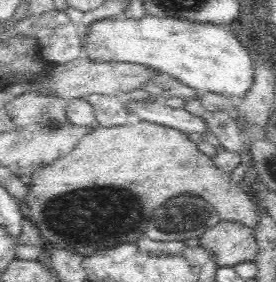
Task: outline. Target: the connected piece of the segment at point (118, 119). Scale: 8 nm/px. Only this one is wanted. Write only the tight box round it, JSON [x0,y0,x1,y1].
[86,94,130,127]

